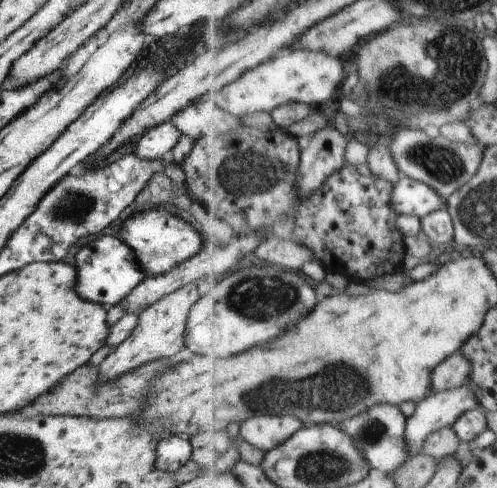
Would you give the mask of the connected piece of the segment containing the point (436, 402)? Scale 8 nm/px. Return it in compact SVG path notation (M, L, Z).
M472 380L463 387L430 394L424 400L418 401L417 411L407 424L410 457L425 452L424 444L433 432L454 426L466 411L478 409L480 406L481 400Z

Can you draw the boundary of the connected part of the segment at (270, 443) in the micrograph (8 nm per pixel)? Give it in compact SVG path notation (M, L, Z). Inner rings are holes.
M255 415L240 424L238 434L267 452L290 441L303 428L304 420L297 415Z

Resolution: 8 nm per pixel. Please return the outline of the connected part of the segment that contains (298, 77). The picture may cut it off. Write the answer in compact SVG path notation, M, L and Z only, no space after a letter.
M290 52L290 56L280 56L270 64L258 66L258 70L248 71L236 82L230 83L222 90L210 91L203 96L203 100L215 105L217 102L224 110L237 117L247 117L254 113L272 113L282 105L288 103L308 103L318 107L322 102L334 98L338 88L346 78L344 62L336 55L325 52Z

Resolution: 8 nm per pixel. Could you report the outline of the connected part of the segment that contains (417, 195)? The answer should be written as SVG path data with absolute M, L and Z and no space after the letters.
M404 175L395 183L391 205L399 214L423 219L446 206L446 199L429 184Z

